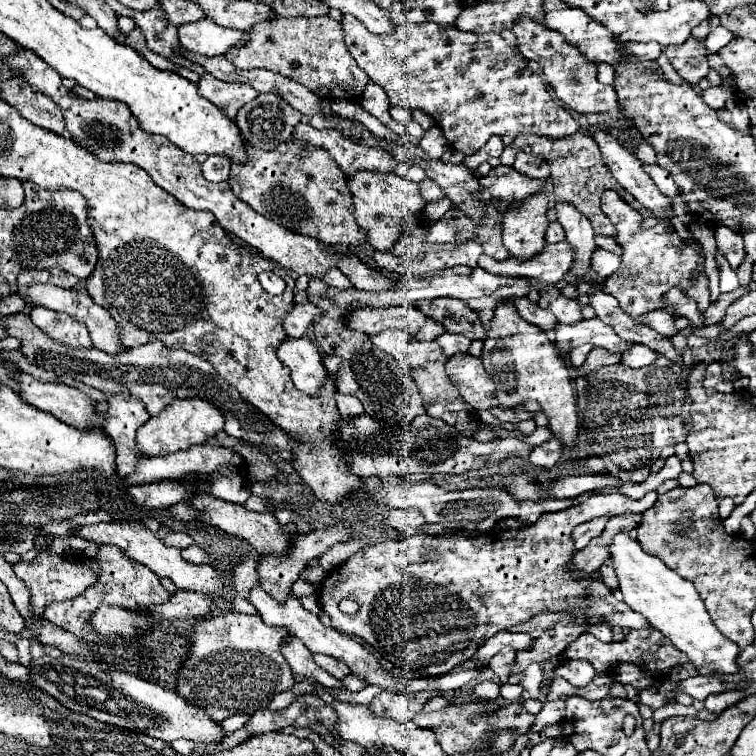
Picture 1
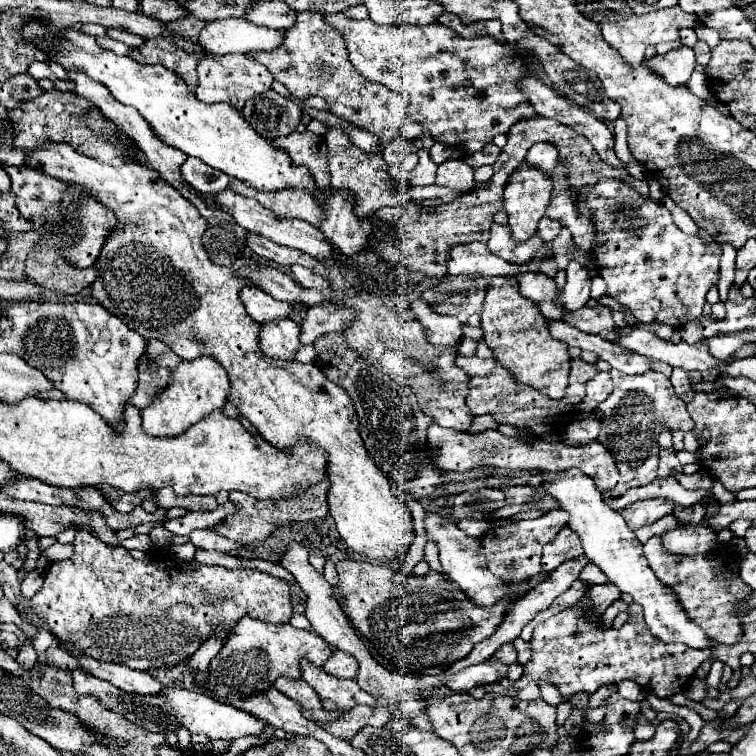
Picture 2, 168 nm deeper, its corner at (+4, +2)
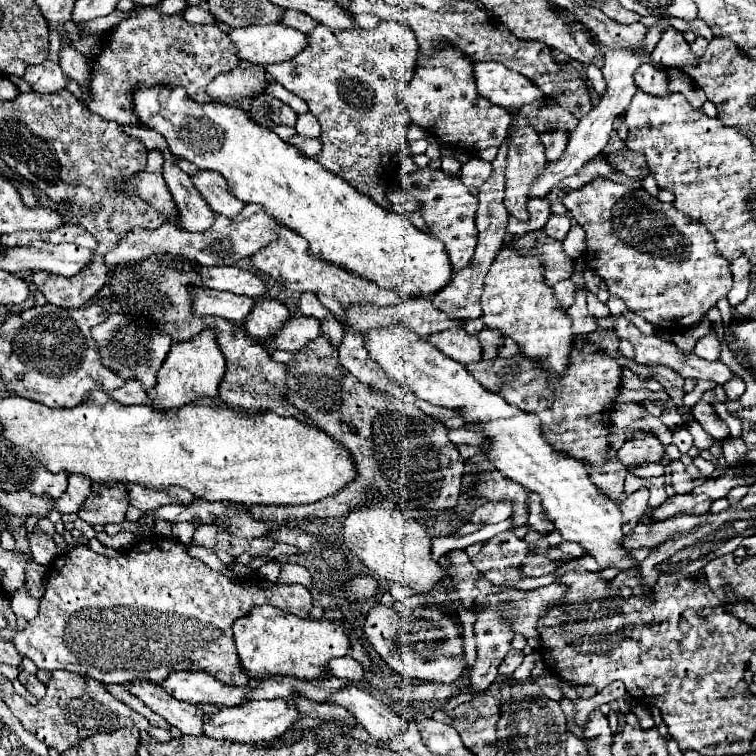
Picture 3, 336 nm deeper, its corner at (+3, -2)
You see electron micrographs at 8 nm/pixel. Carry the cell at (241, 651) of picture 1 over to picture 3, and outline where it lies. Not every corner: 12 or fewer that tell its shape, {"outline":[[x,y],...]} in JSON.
{"outline":[[261,605],[233,623],[253,679],[325,677],[347,619]]}

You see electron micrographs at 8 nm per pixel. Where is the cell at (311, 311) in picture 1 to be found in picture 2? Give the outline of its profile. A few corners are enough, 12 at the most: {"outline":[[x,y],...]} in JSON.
{"outline":[[244,287],[240,299],[258,323],[288,319],[292,303]]}

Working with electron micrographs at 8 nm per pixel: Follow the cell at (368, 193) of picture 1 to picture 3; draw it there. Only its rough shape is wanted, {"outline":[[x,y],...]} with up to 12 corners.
{"outline":[[319,25],[265,69],[321,123],[315,159],[377,205],[411,125],[415,33]]}

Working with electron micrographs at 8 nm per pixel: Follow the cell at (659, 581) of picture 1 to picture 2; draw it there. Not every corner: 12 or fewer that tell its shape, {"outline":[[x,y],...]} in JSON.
{"outline":[[582,471],[544,473],[588,559],[664,643],[716,651]]}

